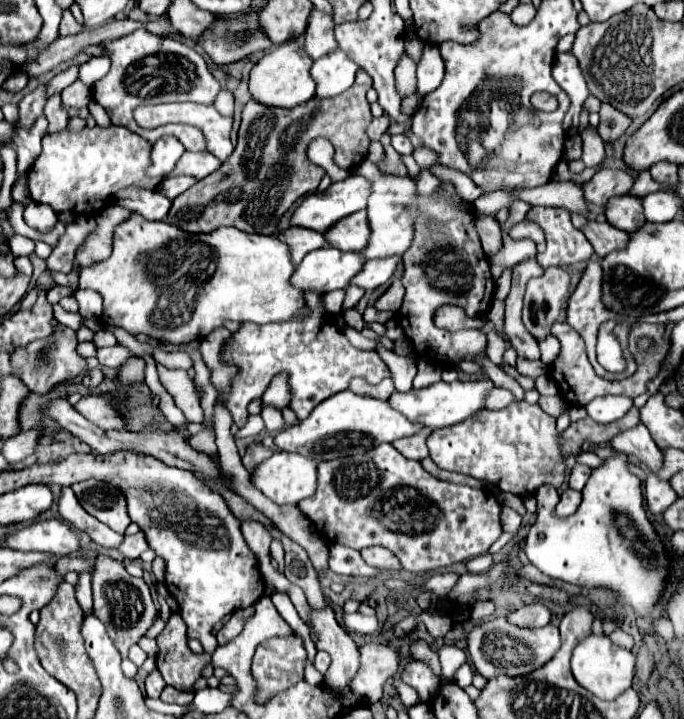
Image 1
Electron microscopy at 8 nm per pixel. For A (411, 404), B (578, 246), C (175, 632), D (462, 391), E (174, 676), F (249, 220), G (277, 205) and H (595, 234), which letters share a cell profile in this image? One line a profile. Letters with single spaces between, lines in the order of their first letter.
A D
B
C E
F G
H

